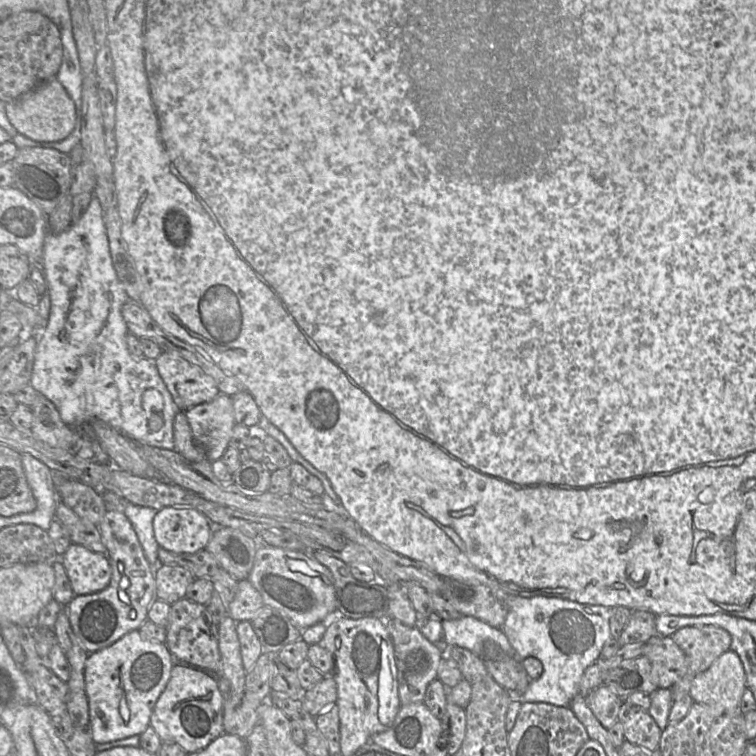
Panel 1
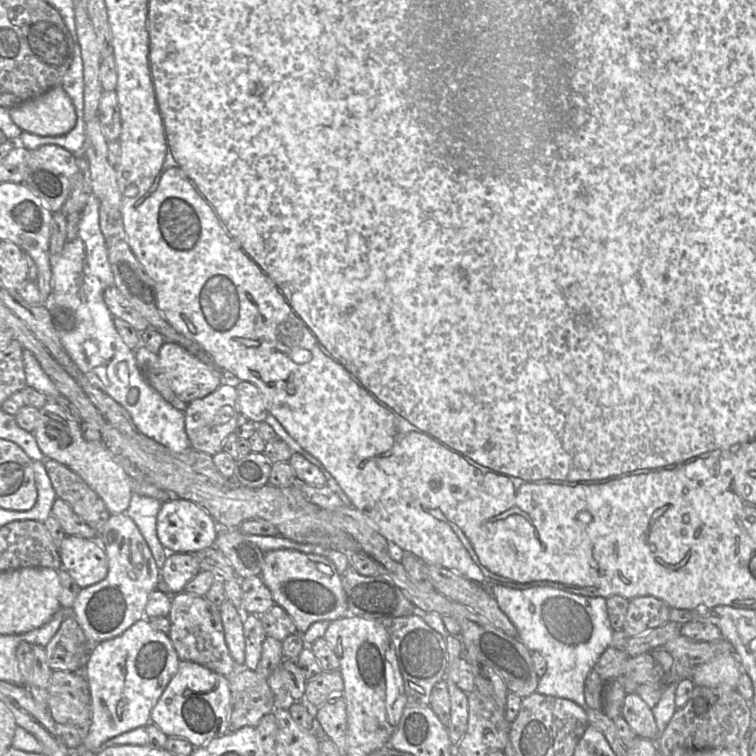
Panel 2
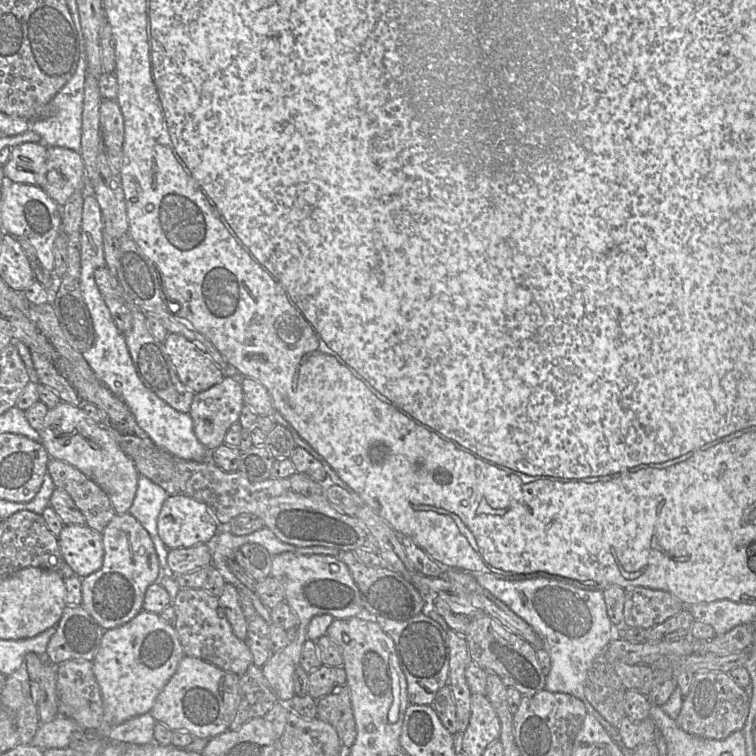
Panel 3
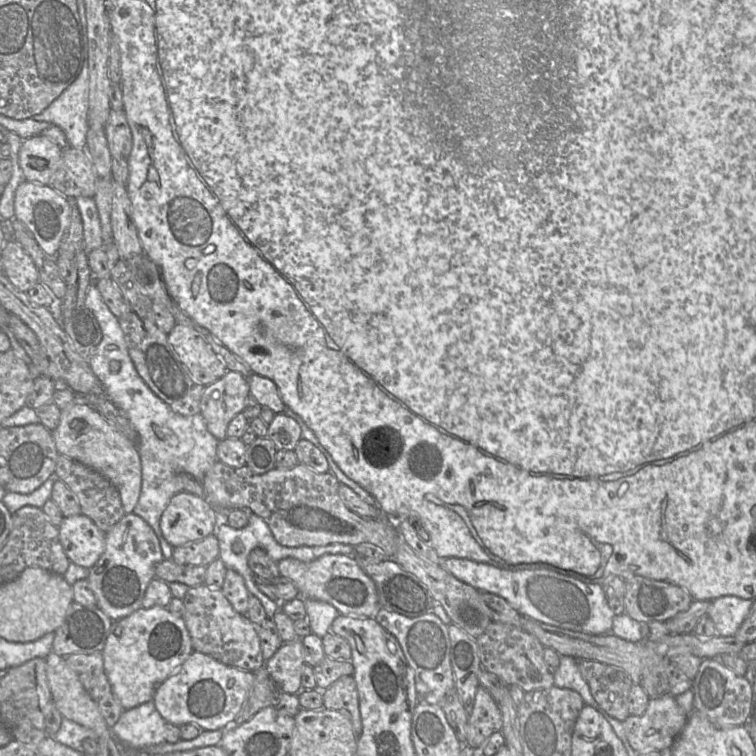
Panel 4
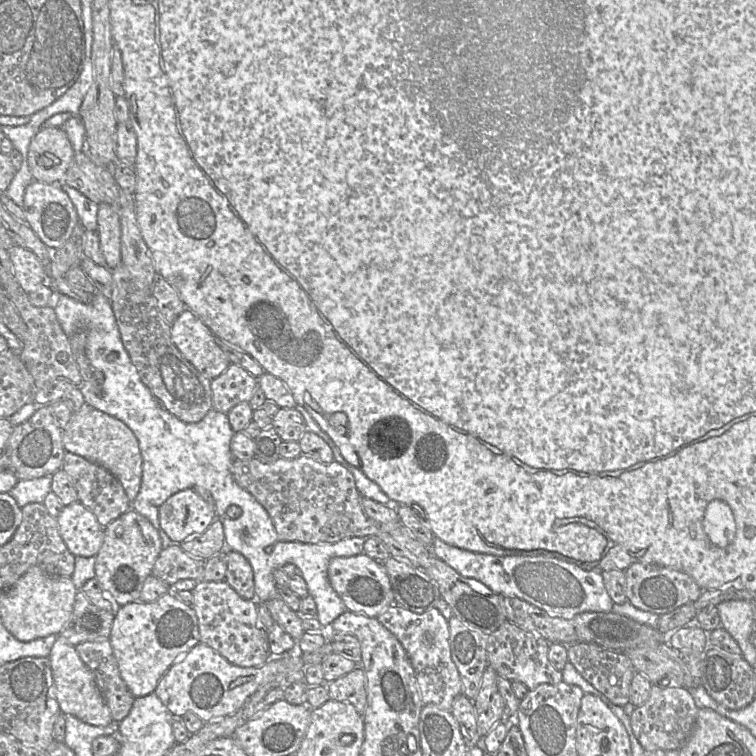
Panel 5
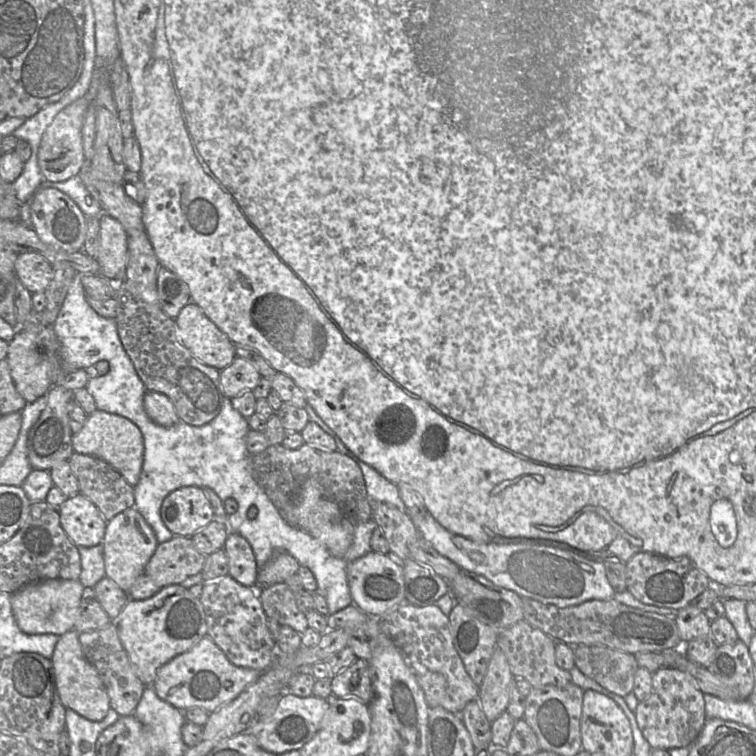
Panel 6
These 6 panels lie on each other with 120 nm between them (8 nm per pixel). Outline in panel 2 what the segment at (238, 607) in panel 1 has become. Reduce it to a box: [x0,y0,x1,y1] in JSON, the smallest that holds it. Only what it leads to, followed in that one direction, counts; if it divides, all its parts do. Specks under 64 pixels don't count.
[240,576,275,615]

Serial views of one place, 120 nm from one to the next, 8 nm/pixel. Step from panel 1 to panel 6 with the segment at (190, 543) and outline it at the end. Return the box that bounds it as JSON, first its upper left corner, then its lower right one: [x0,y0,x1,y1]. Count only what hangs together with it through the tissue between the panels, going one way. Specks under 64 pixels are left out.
[160,486,214,537]

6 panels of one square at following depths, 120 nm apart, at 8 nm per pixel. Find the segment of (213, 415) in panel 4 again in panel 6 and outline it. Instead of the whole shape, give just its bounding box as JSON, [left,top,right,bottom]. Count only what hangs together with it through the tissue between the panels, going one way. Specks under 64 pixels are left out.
[220,357,262,399]

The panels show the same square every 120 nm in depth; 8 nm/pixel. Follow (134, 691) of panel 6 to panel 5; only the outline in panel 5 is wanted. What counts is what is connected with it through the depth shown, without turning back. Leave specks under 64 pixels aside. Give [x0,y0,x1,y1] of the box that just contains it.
[75,639,135,723]

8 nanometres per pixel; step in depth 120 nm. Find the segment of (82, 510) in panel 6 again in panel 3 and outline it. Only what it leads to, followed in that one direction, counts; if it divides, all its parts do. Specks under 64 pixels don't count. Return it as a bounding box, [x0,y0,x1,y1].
[58,524,103,578]

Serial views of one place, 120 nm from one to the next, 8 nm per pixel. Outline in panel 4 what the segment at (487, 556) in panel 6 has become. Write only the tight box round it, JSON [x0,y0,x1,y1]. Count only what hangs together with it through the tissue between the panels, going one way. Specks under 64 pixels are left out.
[441,557,615,635]

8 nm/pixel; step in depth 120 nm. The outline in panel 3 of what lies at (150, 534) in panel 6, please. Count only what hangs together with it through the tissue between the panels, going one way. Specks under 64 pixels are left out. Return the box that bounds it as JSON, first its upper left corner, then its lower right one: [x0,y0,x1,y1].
[82,514,161,630]

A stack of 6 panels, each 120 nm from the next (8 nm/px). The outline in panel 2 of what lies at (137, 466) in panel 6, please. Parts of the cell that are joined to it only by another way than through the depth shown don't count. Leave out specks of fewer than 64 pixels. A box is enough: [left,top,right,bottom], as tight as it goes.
[34,401,132,515]

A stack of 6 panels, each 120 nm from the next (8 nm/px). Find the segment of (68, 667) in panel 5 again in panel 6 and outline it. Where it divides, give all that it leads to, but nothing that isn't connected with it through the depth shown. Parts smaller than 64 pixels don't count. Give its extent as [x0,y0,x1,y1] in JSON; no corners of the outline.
[51,630,110,720]

